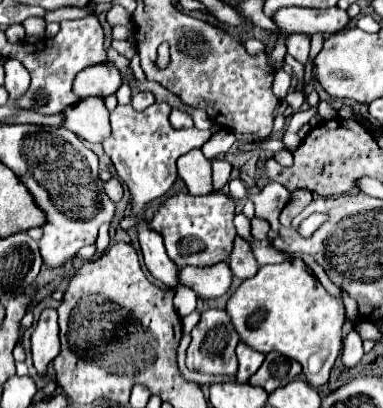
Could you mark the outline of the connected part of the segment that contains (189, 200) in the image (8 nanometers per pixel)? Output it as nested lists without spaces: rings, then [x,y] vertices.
[[[180,191],[172,197],[168,197],[152,215],[148,221],[148,229],[156,231],[164,239],[164,247],[168,257],[178,267],[210,267],[214,263],[226,261],[232,253],[232,243],[236,237],[234,227],[234,215],[236,215],[236,203],[230,195],[222,191],[214,191],[208,195],[190,195],[186,191]]]

